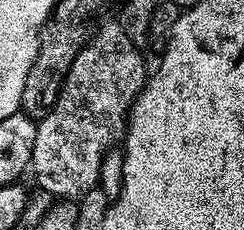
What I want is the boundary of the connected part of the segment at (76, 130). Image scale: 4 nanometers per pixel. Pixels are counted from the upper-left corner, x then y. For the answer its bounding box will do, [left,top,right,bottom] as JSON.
[30,21,146,200]

